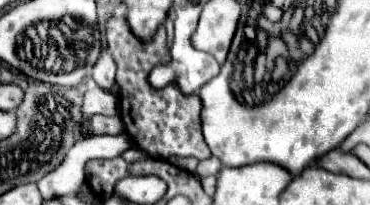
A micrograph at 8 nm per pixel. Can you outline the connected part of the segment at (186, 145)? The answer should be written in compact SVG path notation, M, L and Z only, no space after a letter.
M111 16L107 20L105 34L107 34L107 46L117 62L117 84L121 88L119 102L125 108L129 108L131 116L131 120L123 120L131 140L141 150L149 152L153 158L163 160L167 160L169 156L195 156L199 160L209 158L211 152L201 134L201 118L199 118L201 98L197 94L183 94L175 84L169 84L165 88L153 88L149 84L151 66L171 62L171 54L165 40L165 26L161 24L151 40L141 40L131 32L123 16L121 18Z

